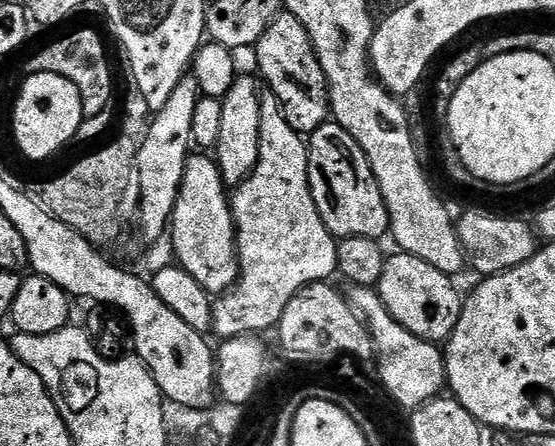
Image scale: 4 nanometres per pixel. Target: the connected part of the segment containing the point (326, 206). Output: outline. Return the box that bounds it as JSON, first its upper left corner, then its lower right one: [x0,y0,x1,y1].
[306,122,391,241]

